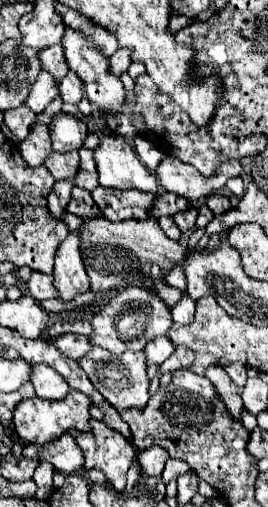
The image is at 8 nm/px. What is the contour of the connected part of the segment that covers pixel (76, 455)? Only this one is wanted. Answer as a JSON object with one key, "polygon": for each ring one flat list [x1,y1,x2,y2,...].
{"polygon":[[62,434,60,438,46,442,42,446,36,444,28,444,24,446,24,456,32,458,32,460,44,460,50,462,54,466,54,470,70,474,82,468,80,462,82,460,82,450,78,448,78,444,74,442,74,438,70,434]]}

